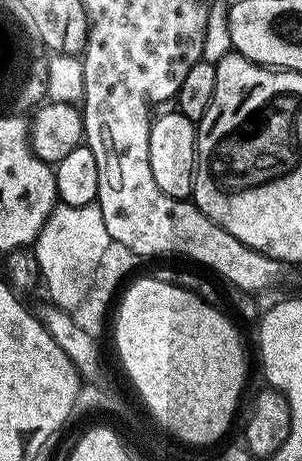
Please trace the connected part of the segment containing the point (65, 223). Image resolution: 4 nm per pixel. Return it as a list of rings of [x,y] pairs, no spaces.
[[[99,203],[89,204],[87,209],[70,207],[68,204],[52,209],[52,214],[32,245],[32,253],[39,262],[41,279],[51,298],[49,301],[55,307],[64,309],[65,306],[76,306],[84,298],[110,242]]]

